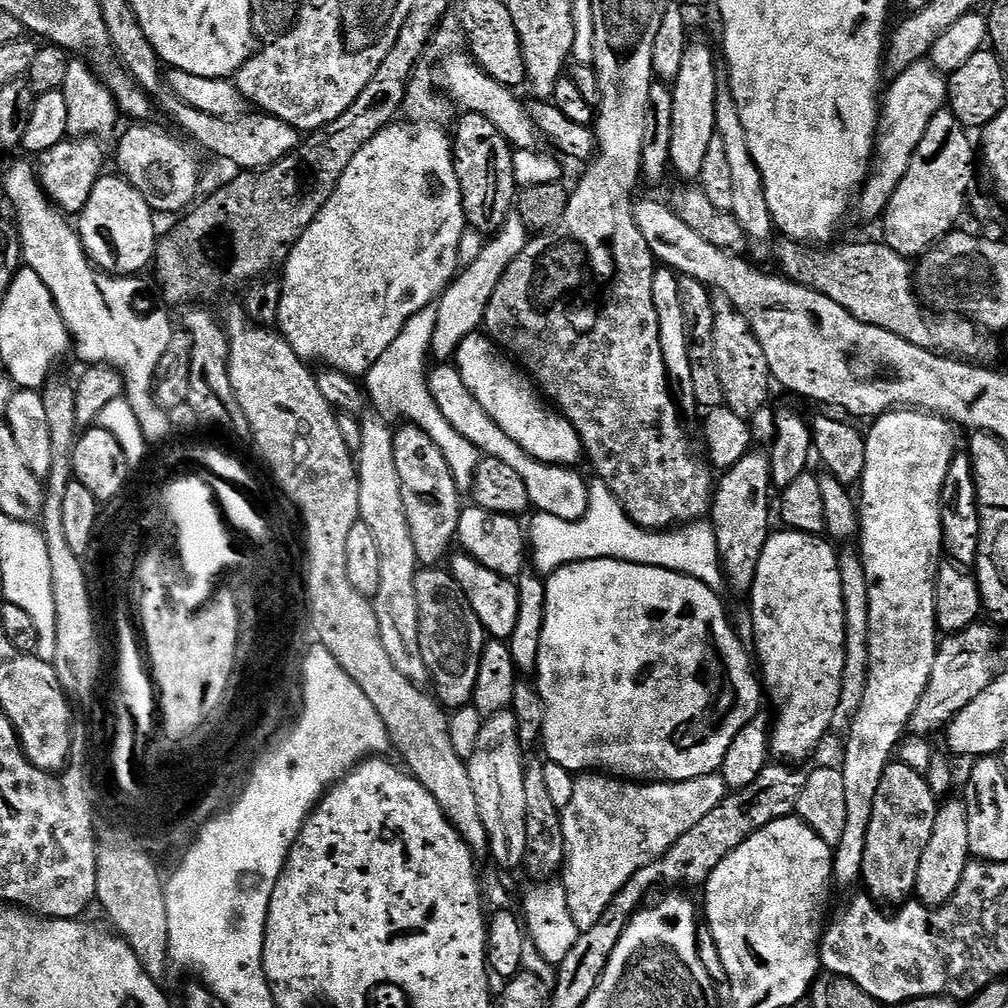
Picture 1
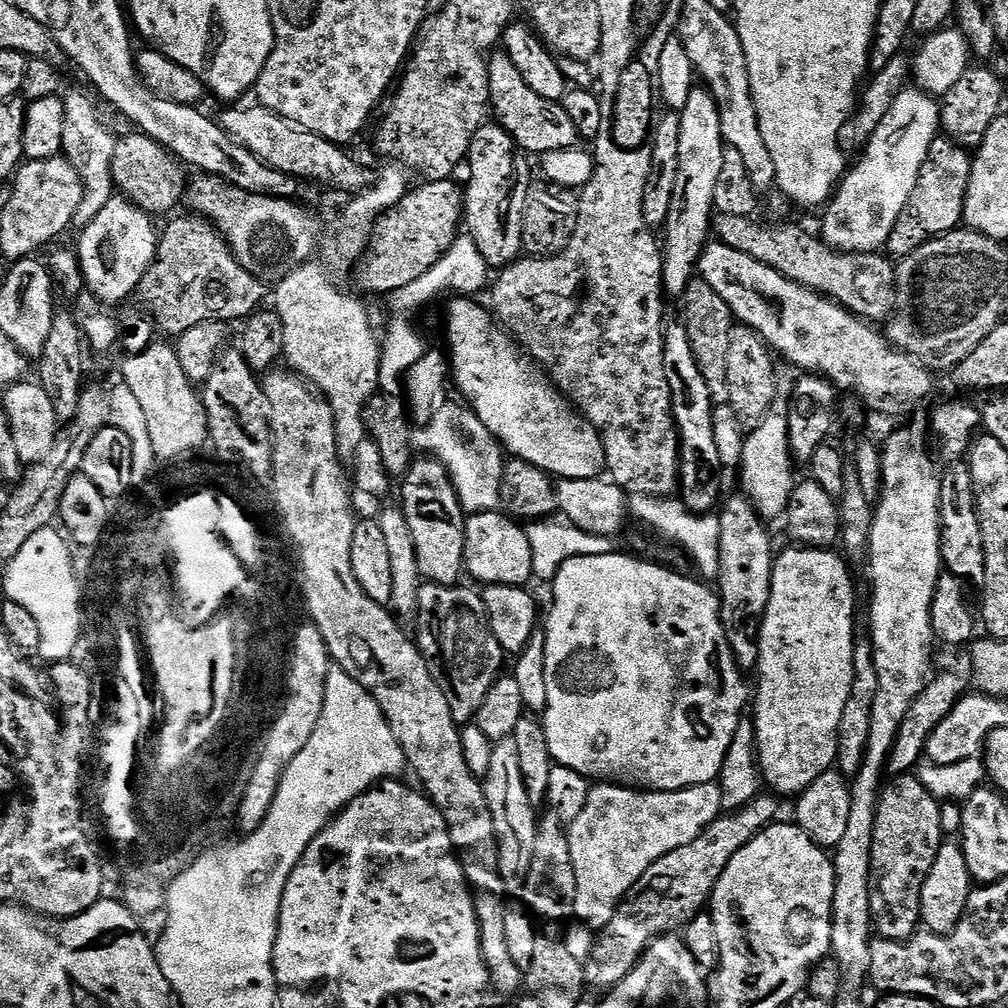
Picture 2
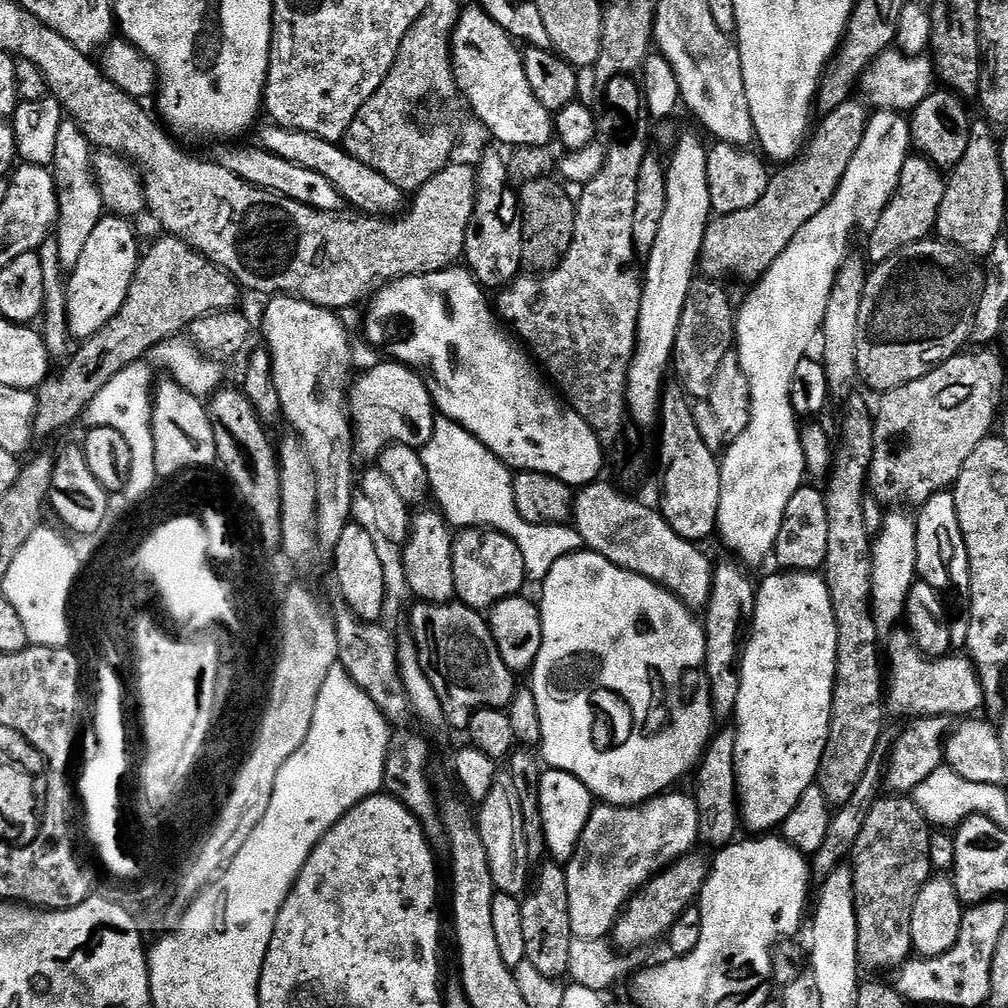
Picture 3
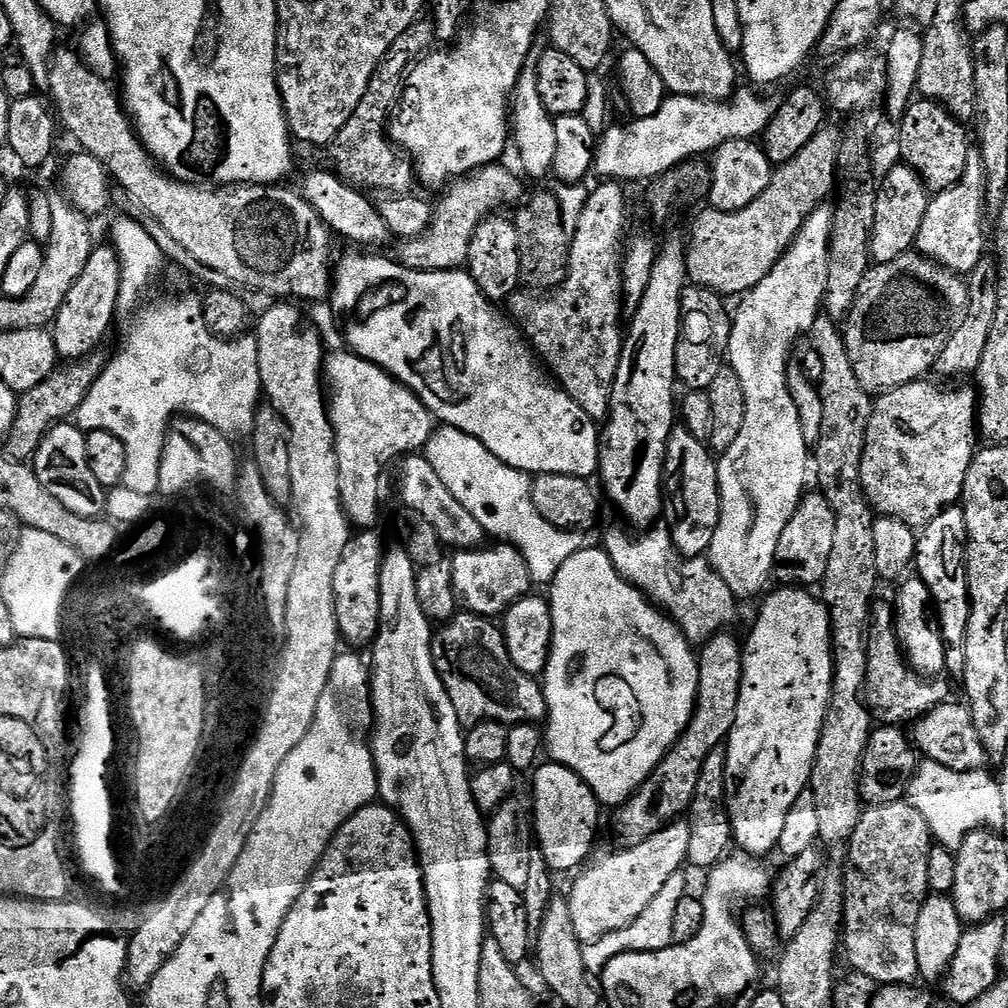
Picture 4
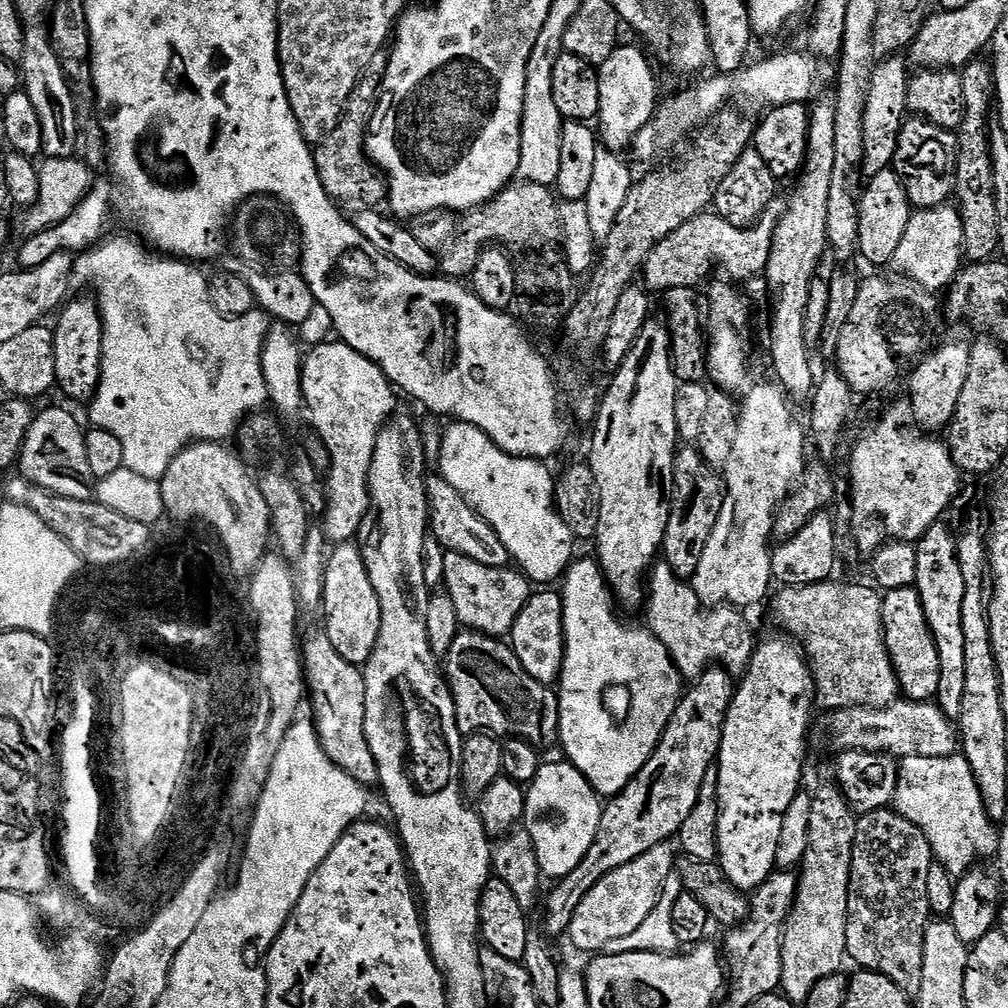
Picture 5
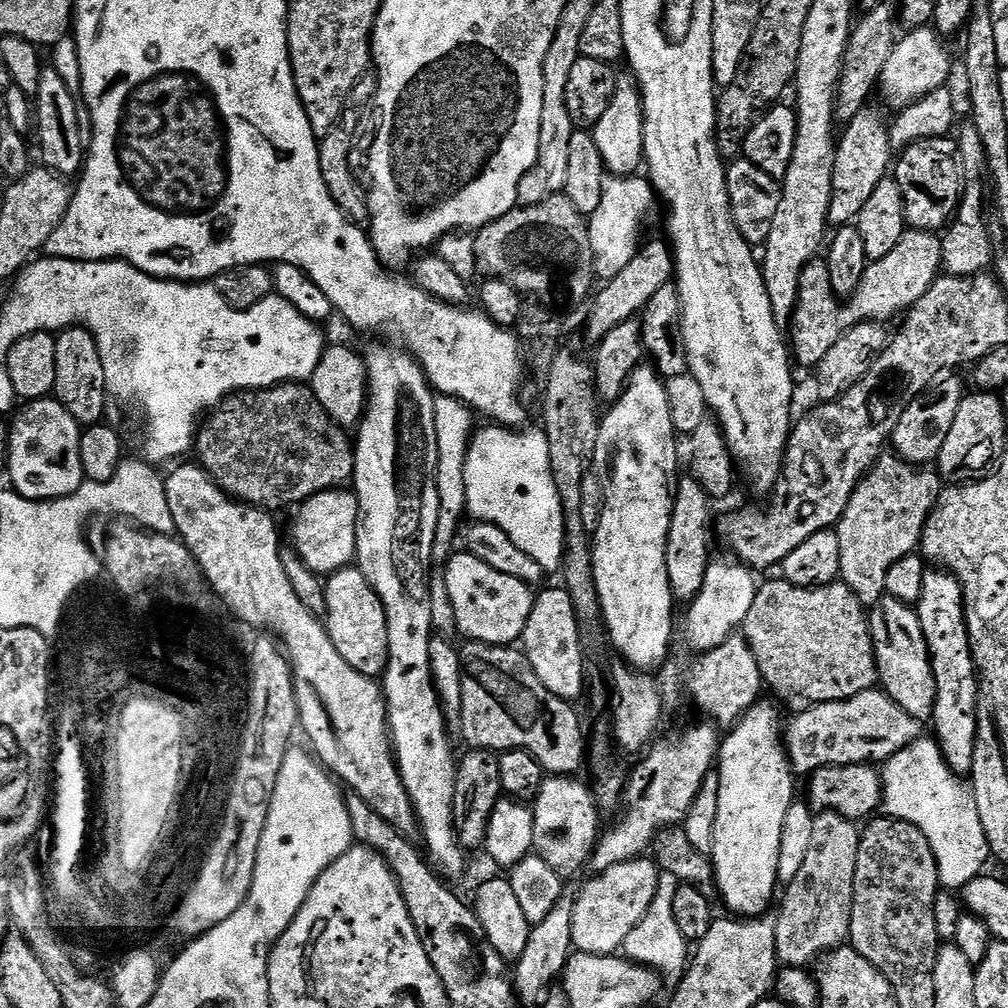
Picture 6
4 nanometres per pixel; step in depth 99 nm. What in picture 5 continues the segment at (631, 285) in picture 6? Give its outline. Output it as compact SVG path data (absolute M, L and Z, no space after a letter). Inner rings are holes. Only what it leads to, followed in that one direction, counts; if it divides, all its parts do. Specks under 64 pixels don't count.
M783 199L772 200L770 206L766 206L766 210L762 213L760 219L747 228L739 228L730 222L726 222L721 216L716 215L715 211L705 210L701 212L690 222L678 226L678 230L674 230L674 234L670 234L670 238L658 242L658 246L654 246L654 250L650 250L650 258L646 258L642 269L642 280L644 276L645 281L643 280L643 283L646 285L647 291L652 294L655 294L655 292L663 294L669 292L672 288L696 288L707 278L712 264L717 264L720 267L720 272L724 275L721 277L727 278L732 282L740 282L736 280L752 280L759 272L761 275L768 267L774 230L782 218L785 207L786 204Z

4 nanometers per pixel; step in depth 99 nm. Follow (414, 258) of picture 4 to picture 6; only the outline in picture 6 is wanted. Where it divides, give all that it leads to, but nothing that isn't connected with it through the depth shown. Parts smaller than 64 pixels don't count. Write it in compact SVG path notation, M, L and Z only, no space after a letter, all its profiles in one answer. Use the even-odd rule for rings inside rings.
M563 194L551 196L537 204L517 206L502 218L479 229L474 237L476 271L481 277L508 283L518 293L545 306L572 304L575 300L582 299L584 295L585 297L589 295L588 287L594 283L594 275L588 220Z

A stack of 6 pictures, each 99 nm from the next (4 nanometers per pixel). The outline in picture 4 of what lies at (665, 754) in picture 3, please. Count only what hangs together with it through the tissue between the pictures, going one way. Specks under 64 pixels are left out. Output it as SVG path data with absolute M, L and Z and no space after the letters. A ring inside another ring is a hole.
M582 546L558 570L558 574L552 579L550 585L550 603L552 605L552 649L548 655L548 665L544 668L542 687L544 700L548 704L546 713L546 748L552 751L551 759L555 763L562 764L574 771L591 788L593 794L601 805L613 804L619 806L625 804L631 796L638 791L648 776L664 760L676 740L686 730L686 726L692 721L692 711L696 708L698 698L698 678L700 677L700 661L693 645L688 643L682 629L676 625L676 621L667 612L656 607L640 589L636 588L628 580L618 574L618 570L612 565L611 558L603 547L588 548Z

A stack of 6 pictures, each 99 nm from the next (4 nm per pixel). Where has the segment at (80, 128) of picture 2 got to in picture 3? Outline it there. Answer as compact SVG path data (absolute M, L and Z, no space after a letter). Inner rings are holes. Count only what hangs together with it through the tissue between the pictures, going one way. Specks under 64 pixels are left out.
M72 120L61 121L50 170L55 178L56 196L59 198L59 218L56 220L54 239L58 244L59 260L66 270L76 268L91 231L105 211L104 200L92 170L91 157L92 145L79 125Z

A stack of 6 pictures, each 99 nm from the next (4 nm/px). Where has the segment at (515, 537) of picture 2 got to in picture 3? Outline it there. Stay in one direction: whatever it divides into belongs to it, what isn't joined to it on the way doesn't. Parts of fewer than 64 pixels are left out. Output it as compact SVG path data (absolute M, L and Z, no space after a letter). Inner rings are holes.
M466 528L455 533L453 570L455 599L477 610L490 610L499 600L517 595L528 574L522 550L518 550L510 537L493 528Z

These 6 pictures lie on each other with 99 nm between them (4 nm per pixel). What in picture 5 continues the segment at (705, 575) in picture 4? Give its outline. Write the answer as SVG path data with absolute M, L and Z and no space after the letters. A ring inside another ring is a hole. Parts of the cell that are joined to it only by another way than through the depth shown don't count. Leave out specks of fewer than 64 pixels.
M663 562L653 563L646 580L646 592L647 627L656 635L658 642L662 642L662 646L668 651L685 681L699 680L701 674L716 665L729 674L747 672L748 663L752 661L754 639L752 640L752 628L748 625L748 620L744 617L746 615L741 609L729 606L705 607L692 589L691 583L676 576L674 570L670 570L670 566Z

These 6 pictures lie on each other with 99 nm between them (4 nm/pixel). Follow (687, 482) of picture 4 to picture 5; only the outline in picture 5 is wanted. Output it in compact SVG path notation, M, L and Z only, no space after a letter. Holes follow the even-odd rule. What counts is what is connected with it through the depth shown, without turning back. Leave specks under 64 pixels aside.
M684 446L676 453L671 493L672 513L664 535L662 560L680 579L691 581L706 549L706 542L710 542L710 534L714 534L714 526L722 514L726 488L713 469L704 463L699 451L695 447Z

